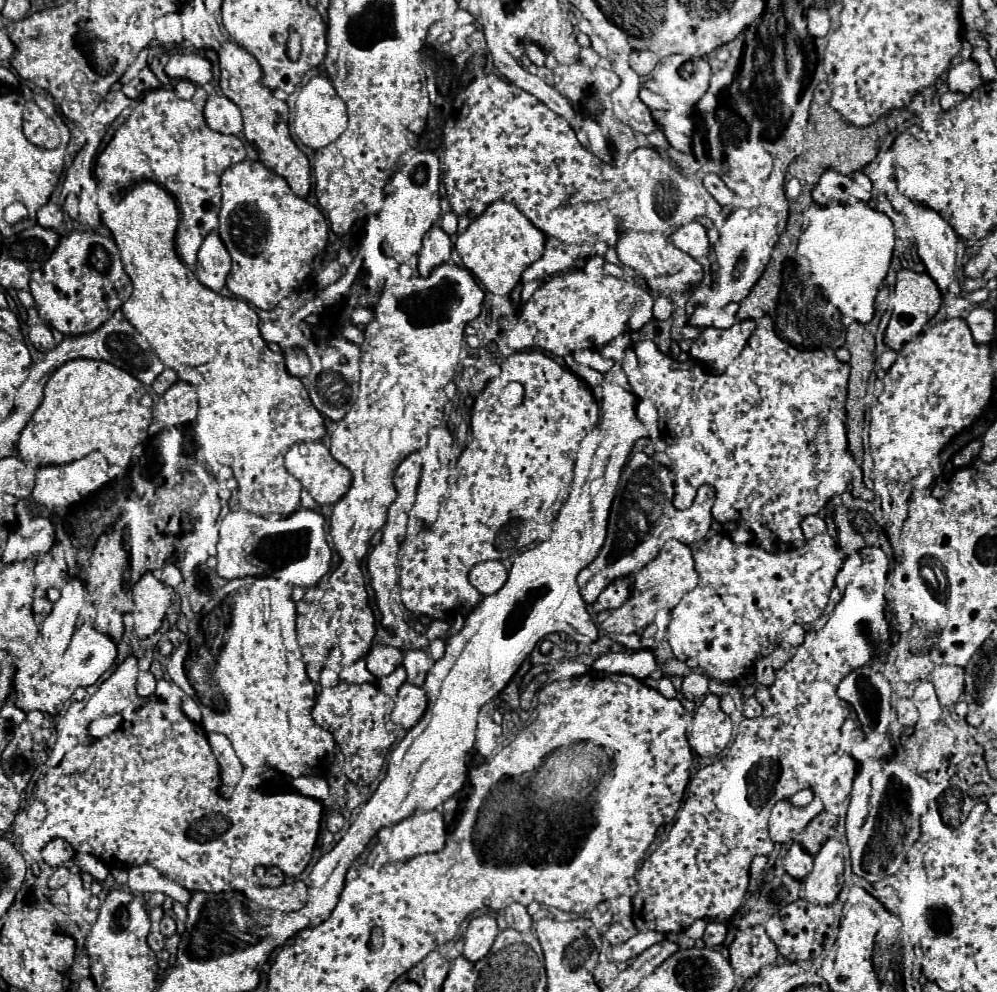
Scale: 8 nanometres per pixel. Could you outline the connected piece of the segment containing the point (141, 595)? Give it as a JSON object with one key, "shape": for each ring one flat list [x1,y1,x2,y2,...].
{"shape":[[146,573,134,587,134,633,140,639,152,637,160,631,166,611,172,605,168,587,158,579,156,573]]}

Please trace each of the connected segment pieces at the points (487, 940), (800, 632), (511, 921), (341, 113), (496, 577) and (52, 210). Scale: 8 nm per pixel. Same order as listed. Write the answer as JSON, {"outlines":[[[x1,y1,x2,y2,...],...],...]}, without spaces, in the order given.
{"outlines":[[[492,915,474,917,464,935,464,957,468,961,482,959,498,935,498,925]],[[792,625,788,631,786,631,786,643,790,643,792,647,798,647,802,641,804,641,804,629,800,625]],[[518,903,510,905,510,907,506,909,504,917,506,917,506,923,508,923,510,927,518,929,518,931,528,931,528,929,532,927,532,919,530,919,530,915,528,915,526,909,524,909,522,905,518,905]],[[312,77,298,93,298,101,292,109,292,129,298,135,298,139,310,147,310,149,322,149,330,143,334,143,348,125,348,113,346,103,338,97,328,77]],[[482,561,470,569,470,583,482,593,490,595,498,591,506,581,506,569,502,561]],[[46,203,46,205,38,211,38,215,36,215,38,225,48,227,48,229,58,229,60,223,62,223,62,219,64,219,62,209,60,209,60,205,54,205,54,203]]]}

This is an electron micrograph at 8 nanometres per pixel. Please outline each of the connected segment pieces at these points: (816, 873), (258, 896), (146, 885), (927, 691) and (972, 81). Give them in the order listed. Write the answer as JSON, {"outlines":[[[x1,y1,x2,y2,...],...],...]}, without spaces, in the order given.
{"outlines":[[[830,837,814,855,814,869,802,881,802,897,814,905,832,905,842,887,842,869,842,843]],[[284,881,278,887,254,885,244,891,252,903,278,911,296,911,308,901,308,887,304,881]],[[138,865,138,867,128,869,128,885,130,885,130,889,140,891,140,893,160,891,160,893,172,897,174,901,178,901,182,905,186,905,188,899,190,899,190,895,192,895,186,887,174,883,172,879,168,879,166,875,162,875,152,865]],[[922,681,916,687,916,691,912,695,912,701,914,701,914,705,916,705,922,721,938,721,940,719,942,705,940,705,940,701,936,697,936,691,934,691,934,687,932,687,930,681]],[[972,59,960,61,960,63,956,63,948,69,948,87,950,87,950,91,968,95,968,93,974,91,978,81,980,81,980,71,978,71,978,65]]]}

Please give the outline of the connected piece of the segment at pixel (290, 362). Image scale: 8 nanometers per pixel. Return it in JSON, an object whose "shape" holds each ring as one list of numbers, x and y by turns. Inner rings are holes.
{"shape":[[292,349,286,353,286,369,294,377,306,377,310,373,310,359,304,349]]}

